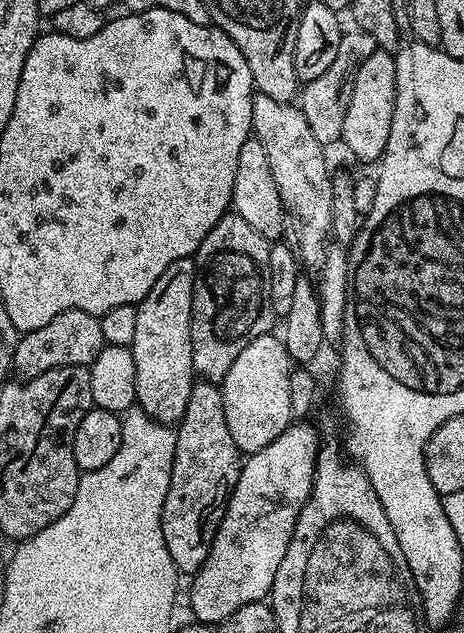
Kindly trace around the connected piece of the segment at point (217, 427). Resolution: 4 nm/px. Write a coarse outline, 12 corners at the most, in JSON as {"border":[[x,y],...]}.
{"border":[[194,382],[161,528],[178,572],[207,561],[243,455],[221,388]]}

